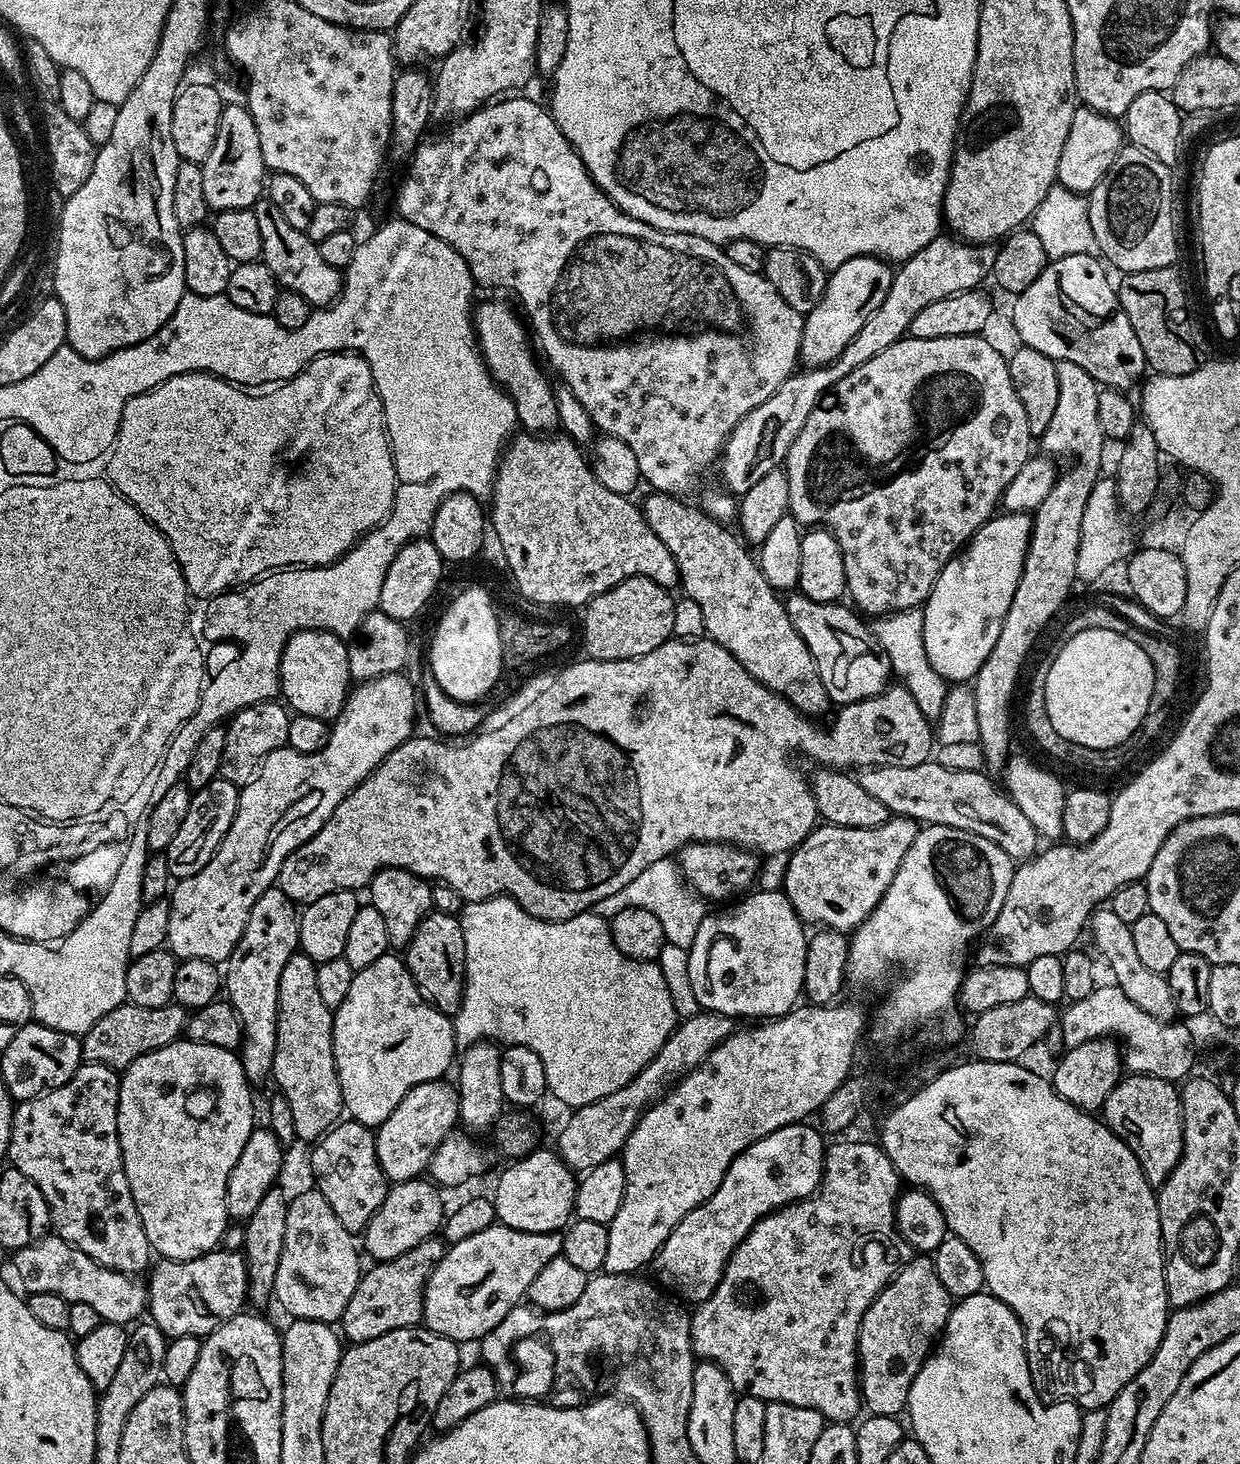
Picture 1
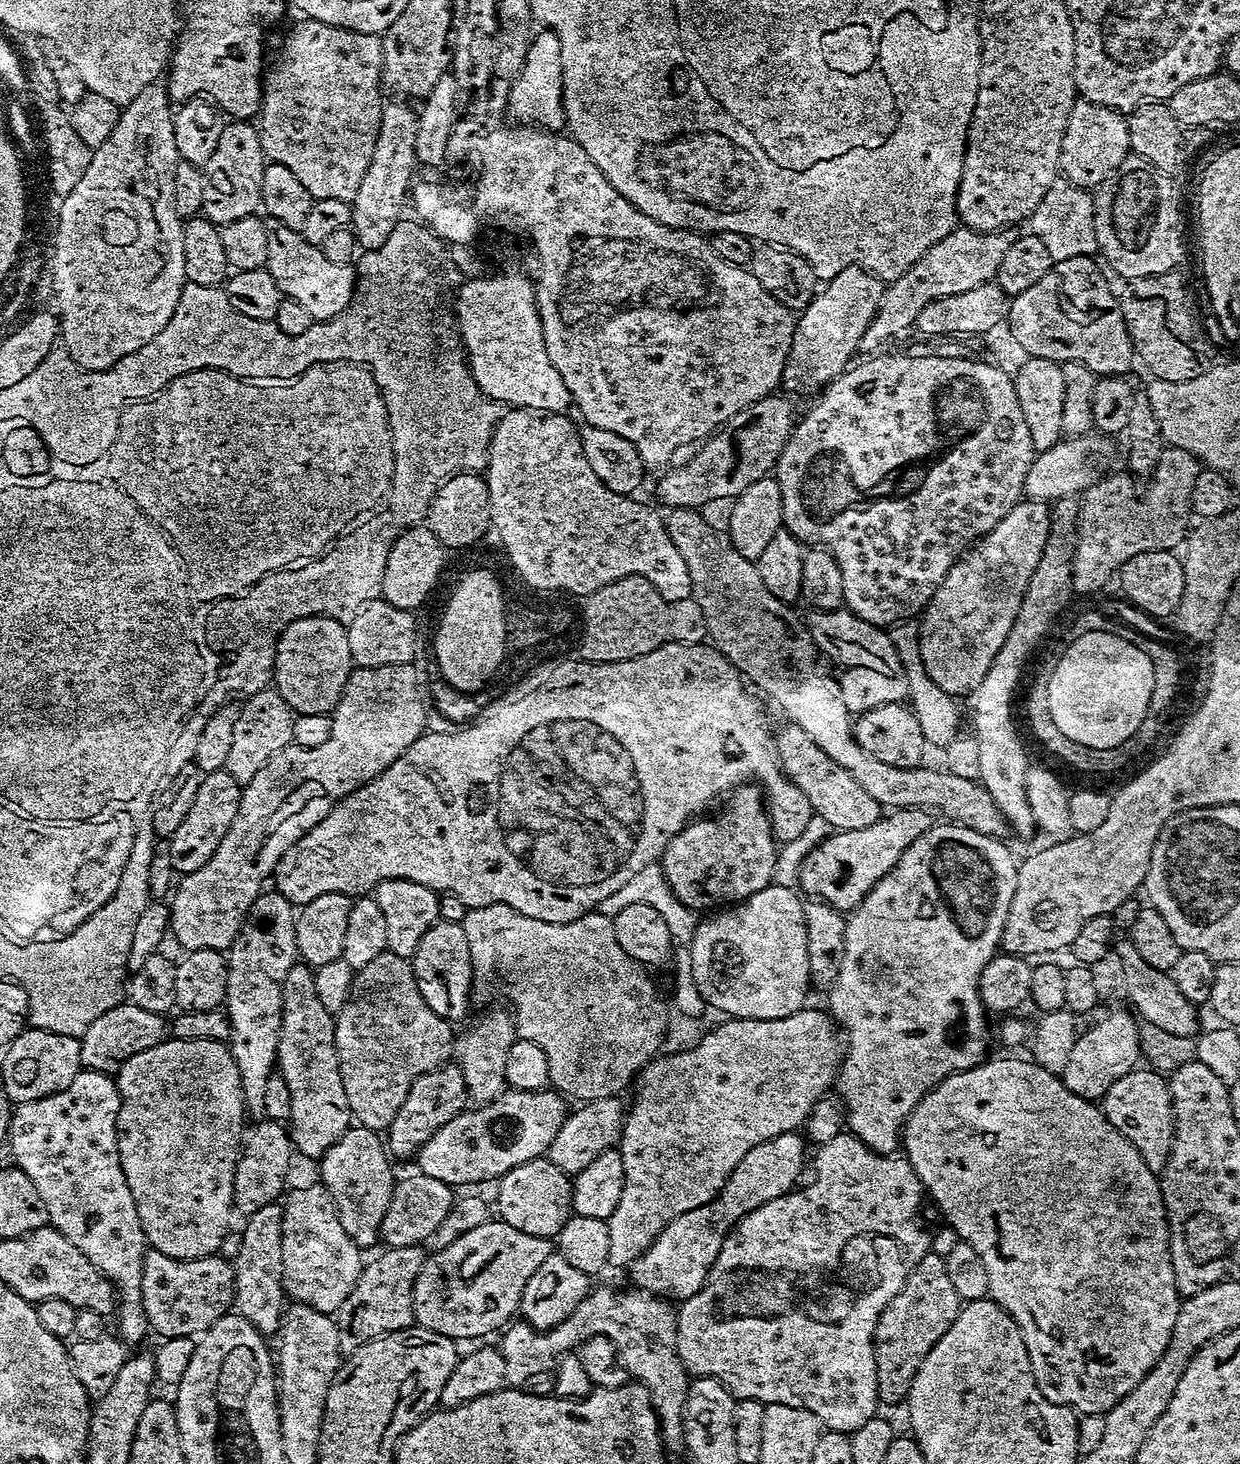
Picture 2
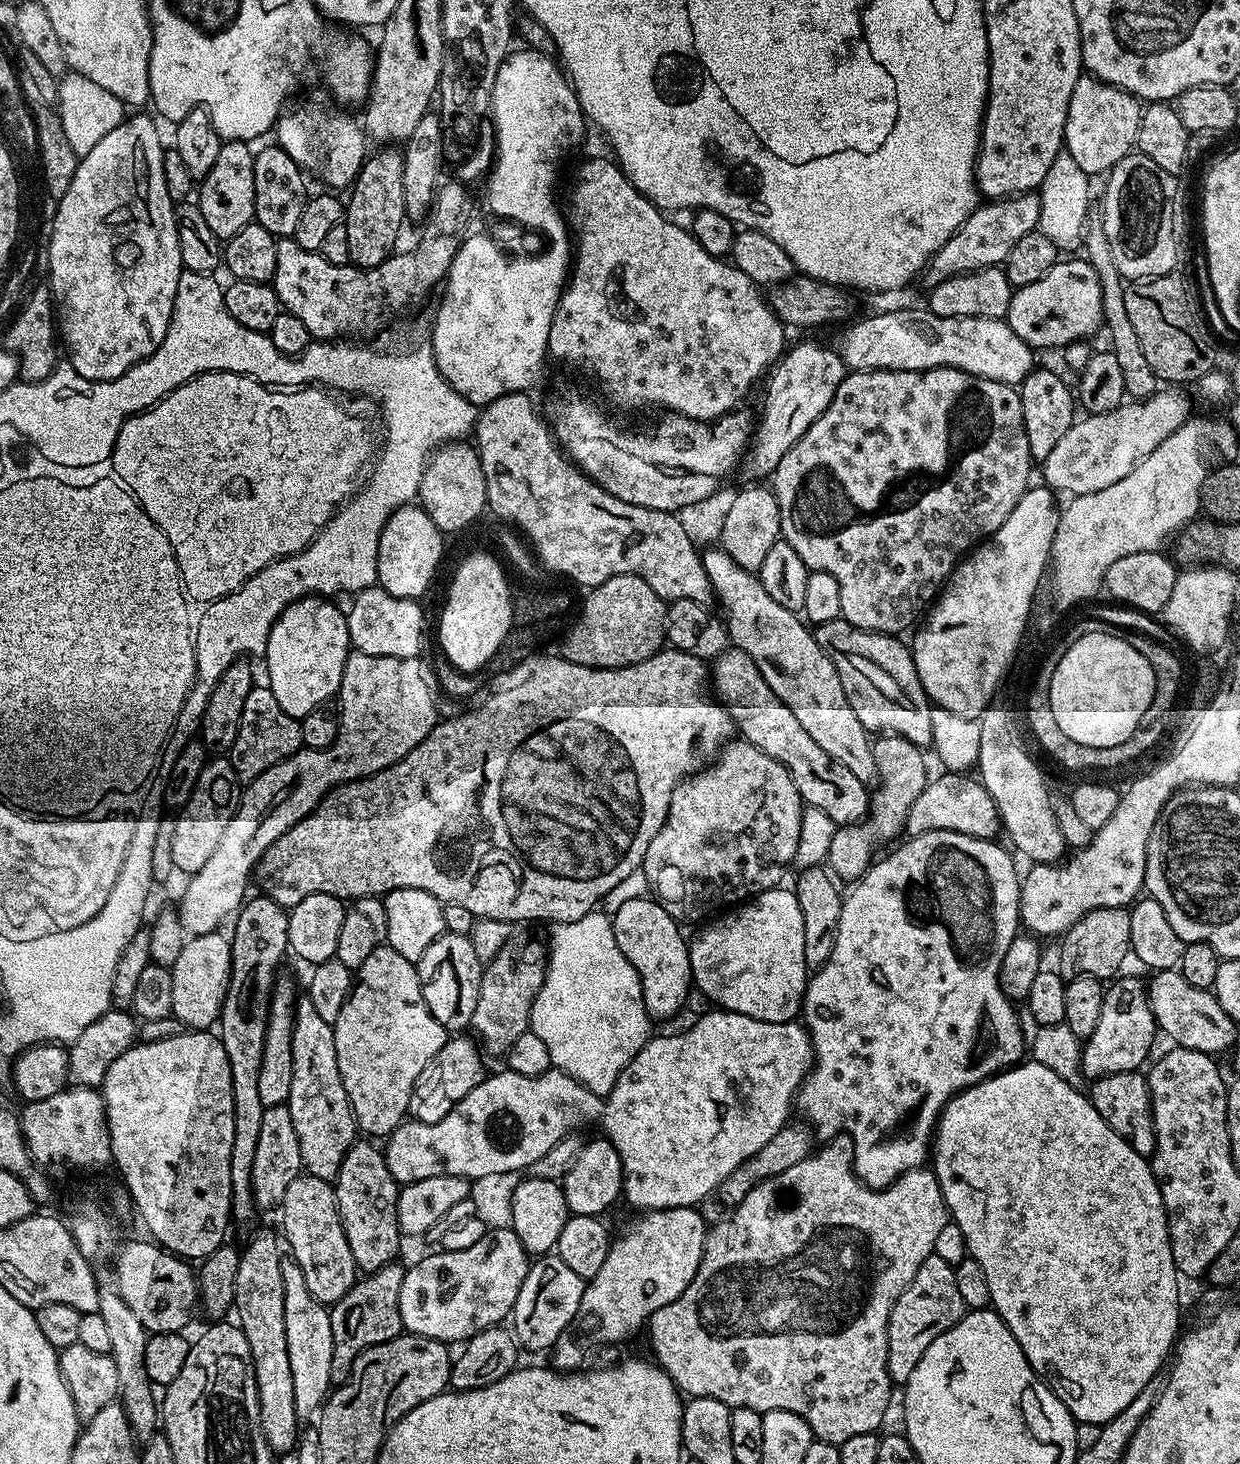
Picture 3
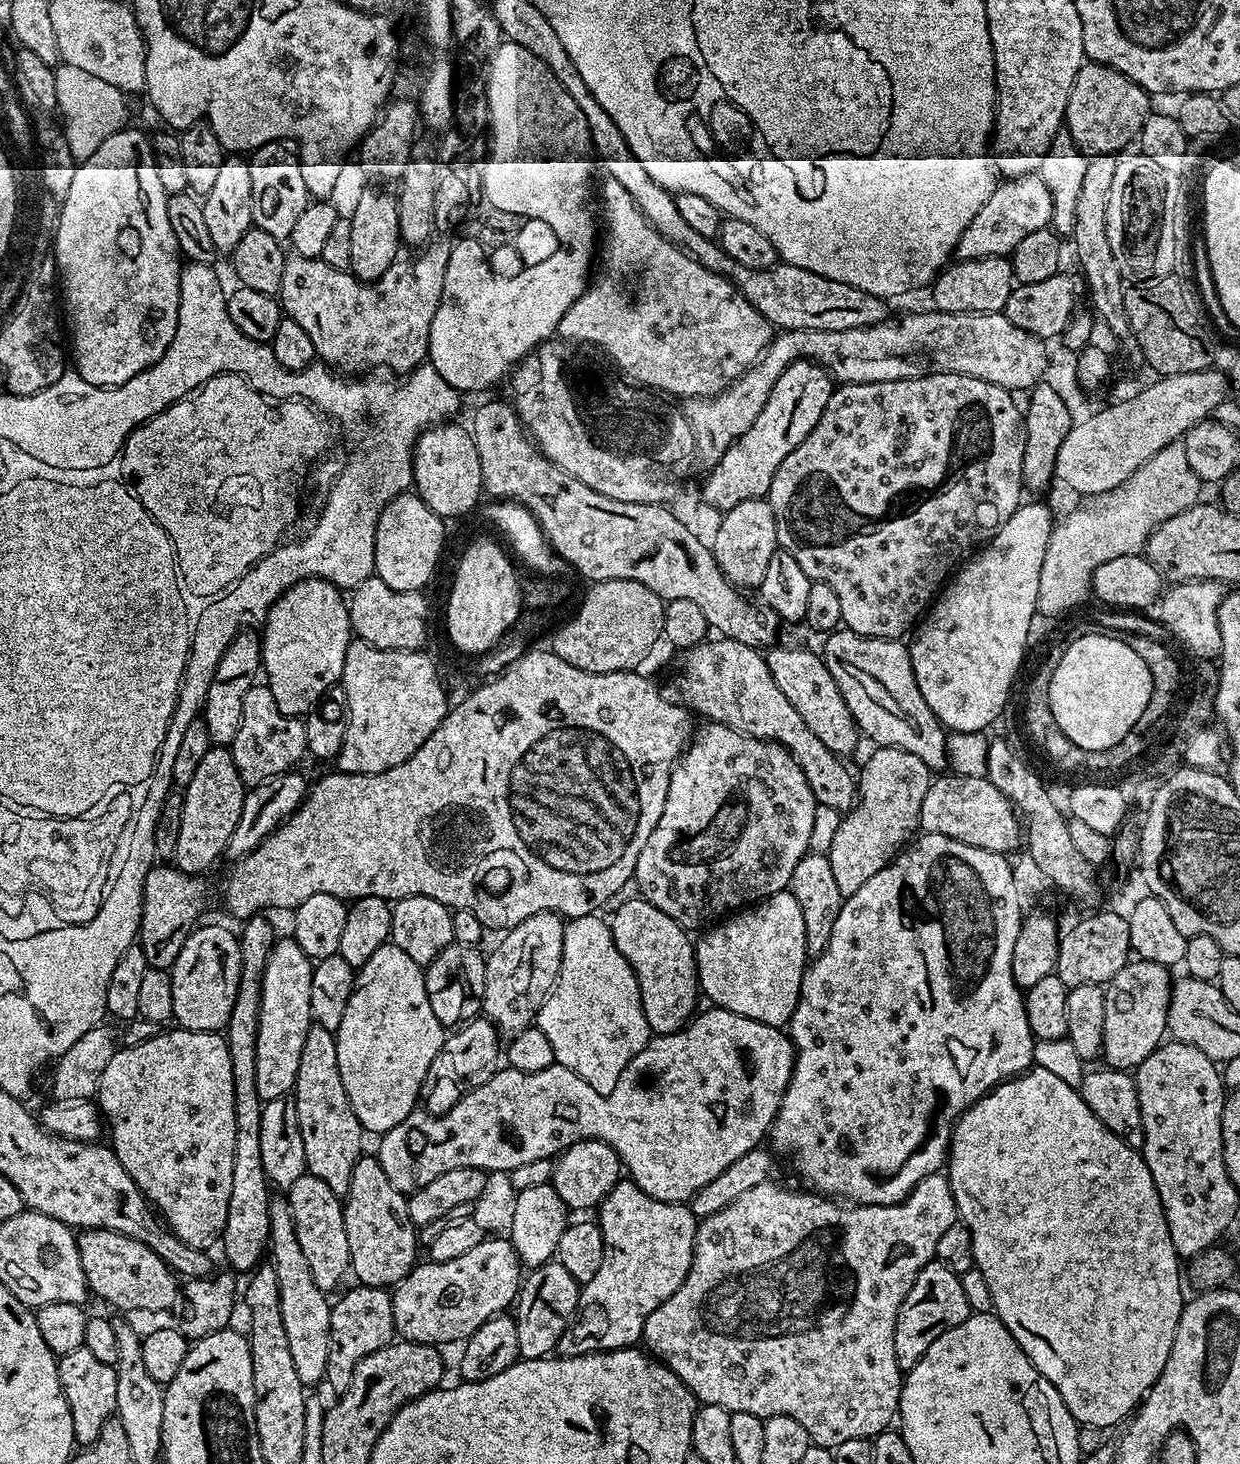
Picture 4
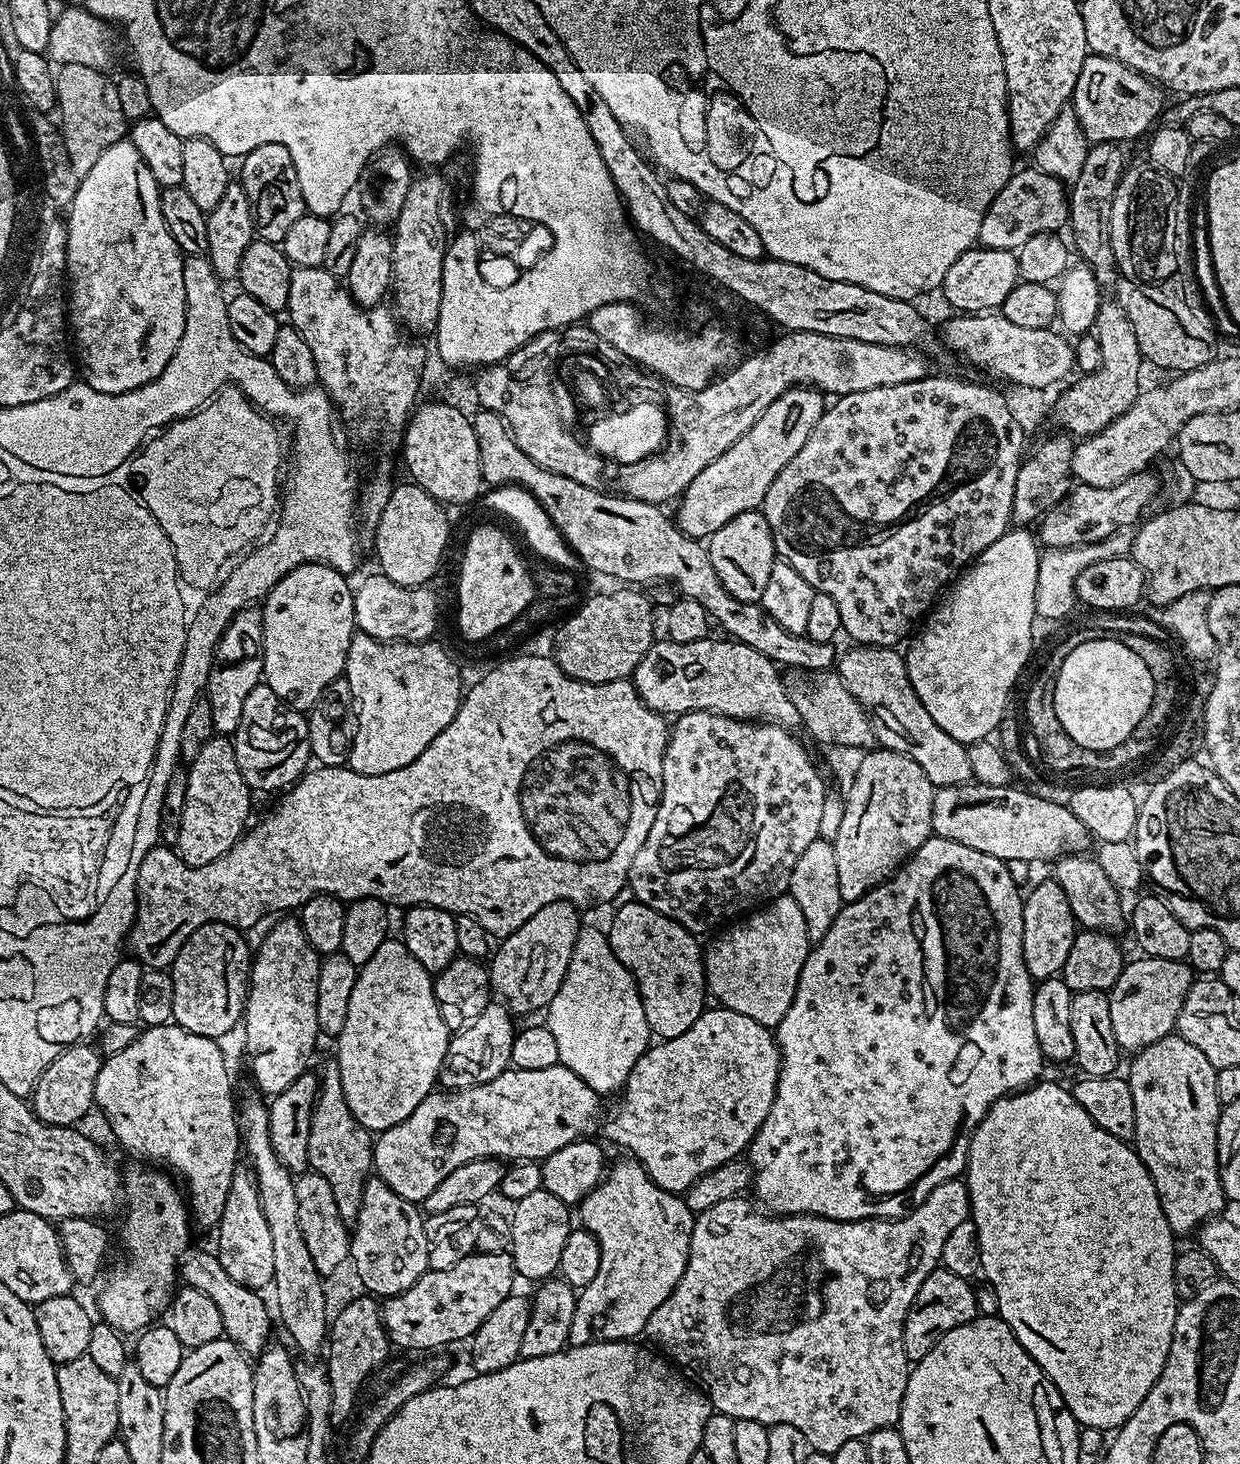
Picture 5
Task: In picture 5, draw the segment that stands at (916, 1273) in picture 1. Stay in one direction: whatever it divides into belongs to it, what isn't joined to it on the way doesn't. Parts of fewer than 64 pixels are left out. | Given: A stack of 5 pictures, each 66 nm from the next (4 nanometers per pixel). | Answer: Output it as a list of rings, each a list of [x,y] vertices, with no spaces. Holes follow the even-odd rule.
[[[943,1266],[935,1268],[922,1282],[918,1294],[914,1294],[914,1302],[906,1314],[906,1322],[902,1330],[902,1346],[906,1350],[909,1361],[915,1362],[924,1357],[954,1326],[962,1326],[976,1319],[976,1288],[973,1281],[966,1277],[952,1274]]]

